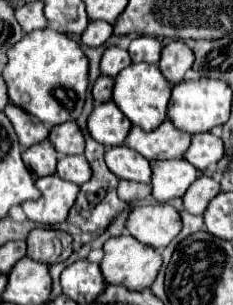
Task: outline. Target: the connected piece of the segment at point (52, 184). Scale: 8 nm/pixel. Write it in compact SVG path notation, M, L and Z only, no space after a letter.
M57 174L37 178L35 186L41 192L41 198L27 200L21 204L27 218L37 224L47 224L47 226L55 226L63 222L69 214L69 208L75 204L79 186L59 178Z

